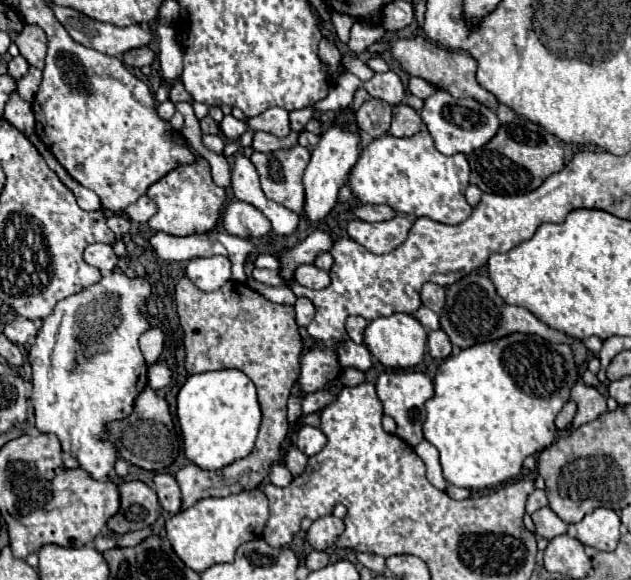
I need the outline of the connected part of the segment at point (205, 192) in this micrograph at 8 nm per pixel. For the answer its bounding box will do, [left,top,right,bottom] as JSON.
[147,131,227,235]

